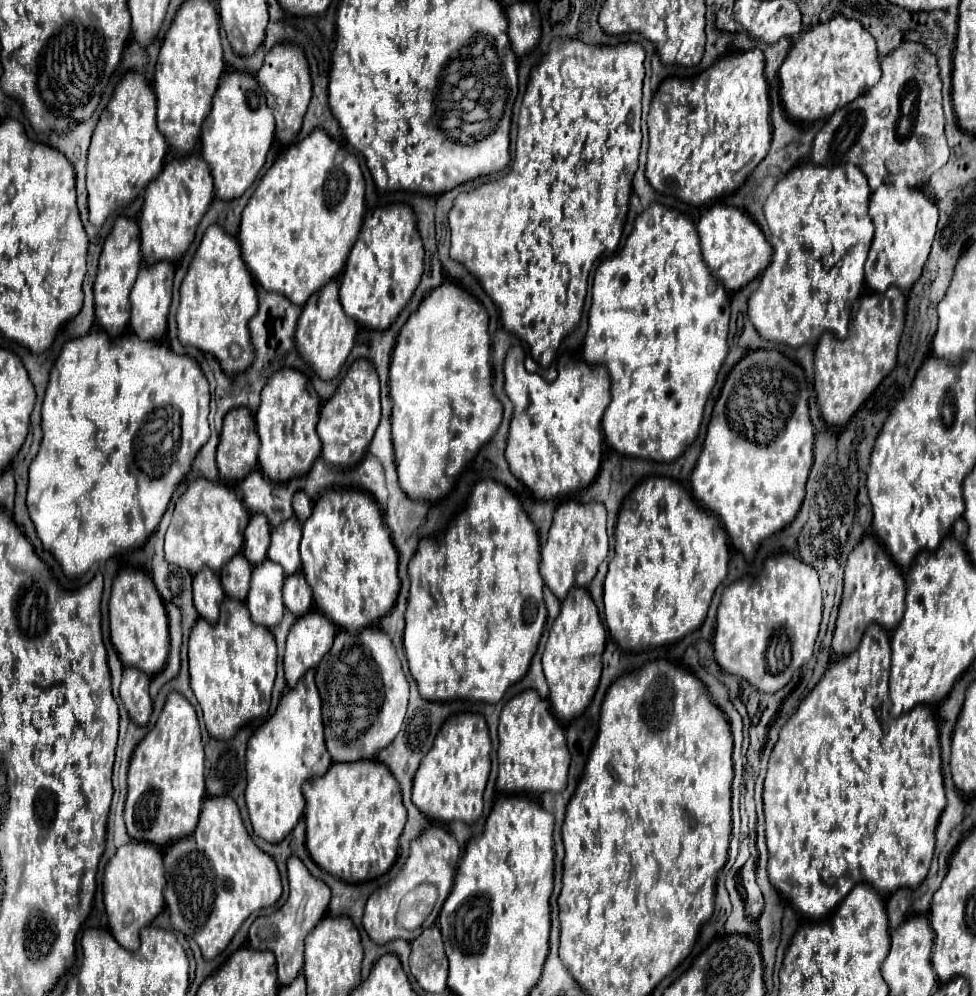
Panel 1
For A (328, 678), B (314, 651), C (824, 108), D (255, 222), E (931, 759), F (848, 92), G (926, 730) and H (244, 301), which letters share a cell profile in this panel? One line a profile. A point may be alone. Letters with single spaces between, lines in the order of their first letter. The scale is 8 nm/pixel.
A
B
C F
D
E G
H

